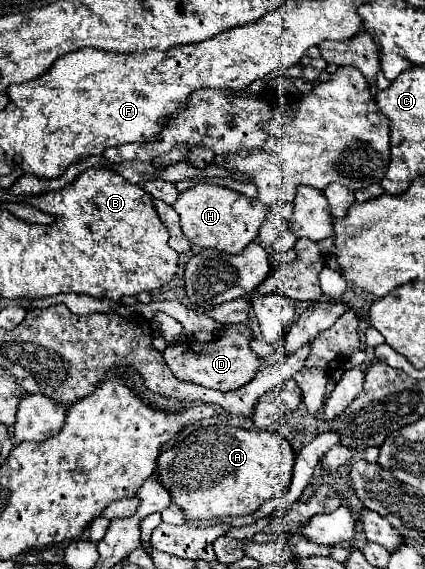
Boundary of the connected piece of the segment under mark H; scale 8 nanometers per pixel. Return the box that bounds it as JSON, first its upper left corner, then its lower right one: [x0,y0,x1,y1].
[172,183,268,253]

